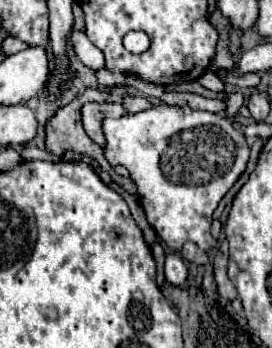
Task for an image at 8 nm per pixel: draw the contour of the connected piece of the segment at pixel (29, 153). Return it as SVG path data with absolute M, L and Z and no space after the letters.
M35 143L25 145L25 147L23 147L23 151L21 151L21 157L23 157L25 161L51 161L51 163L61 161L57 155L53 155L53 153L49 153L49 151L39 149Z

